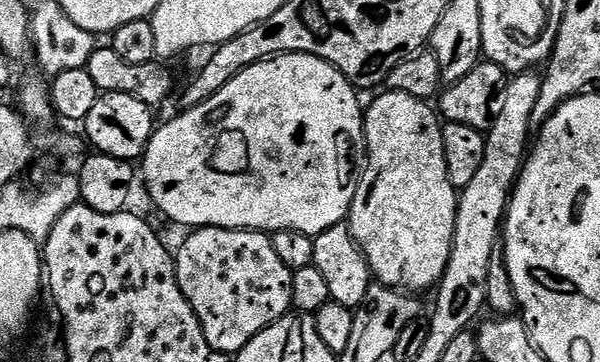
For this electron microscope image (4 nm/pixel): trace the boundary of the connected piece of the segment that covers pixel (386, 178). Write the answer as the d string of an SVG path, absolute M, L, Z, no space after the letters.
M387 90L372 100L371 107L366 107L363 133L367 136L367 161L349 215L351 234L365 256L374 281L404 292L438 287L449 264L459 207L458 193L453 184L449 184L449 172L445 168L441 118L427 106L430 105L417 96Z

